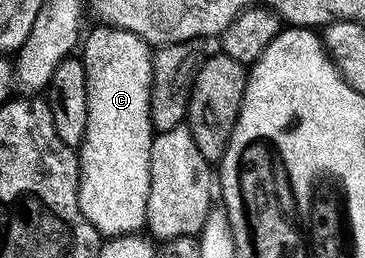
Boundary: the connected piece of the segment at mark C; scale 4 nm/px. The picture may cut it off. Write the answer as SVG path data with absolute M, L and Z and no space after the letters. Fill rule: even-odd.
M96 26L92 33L85 35L82 40L82 59L86 70L86 102L88 103L88 113L86 114L86 134L84 141L80 143L78 155L80 158L80 185L78 186L78 202L82 206L82 214L86 214L88 221L100 231L101 237L110 236L131 236L139 233L145 227L146 218L146 198L150 194L150 146L154 129L152 127L152 115L150 106L152 105L152 58L153 49L141 36L135 36L132 32L127 32L121 28L111 26Z

